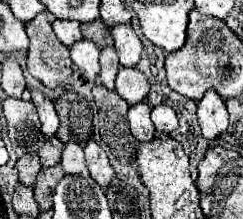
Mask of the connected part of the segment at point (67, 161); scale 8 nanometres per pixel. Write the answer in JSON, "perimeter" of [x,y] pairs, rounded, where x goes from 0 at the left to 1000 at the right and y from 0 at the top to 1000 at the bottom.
{"perimeter":[[[284,648],[267,658],[259,712],[251,712],[251,758],[267,776],[267,795],[342,795],[358,776],[350,758],[350,721],[342,721],[342,676],[317,648]]]}

